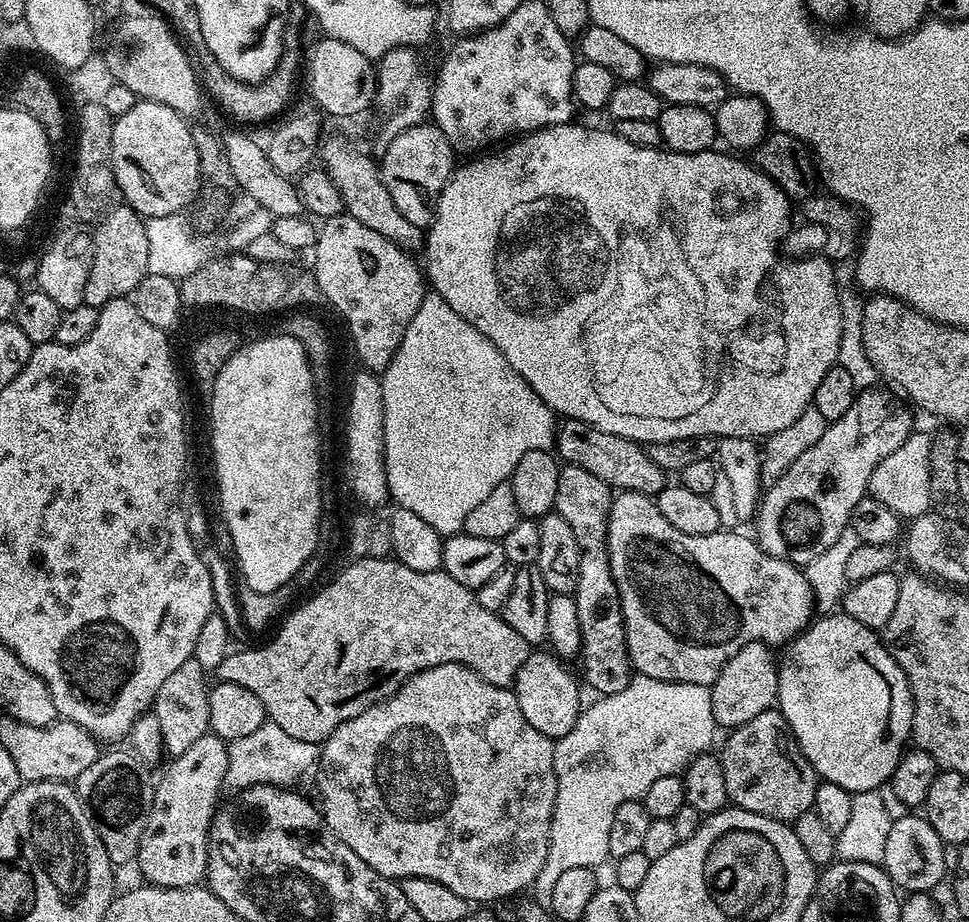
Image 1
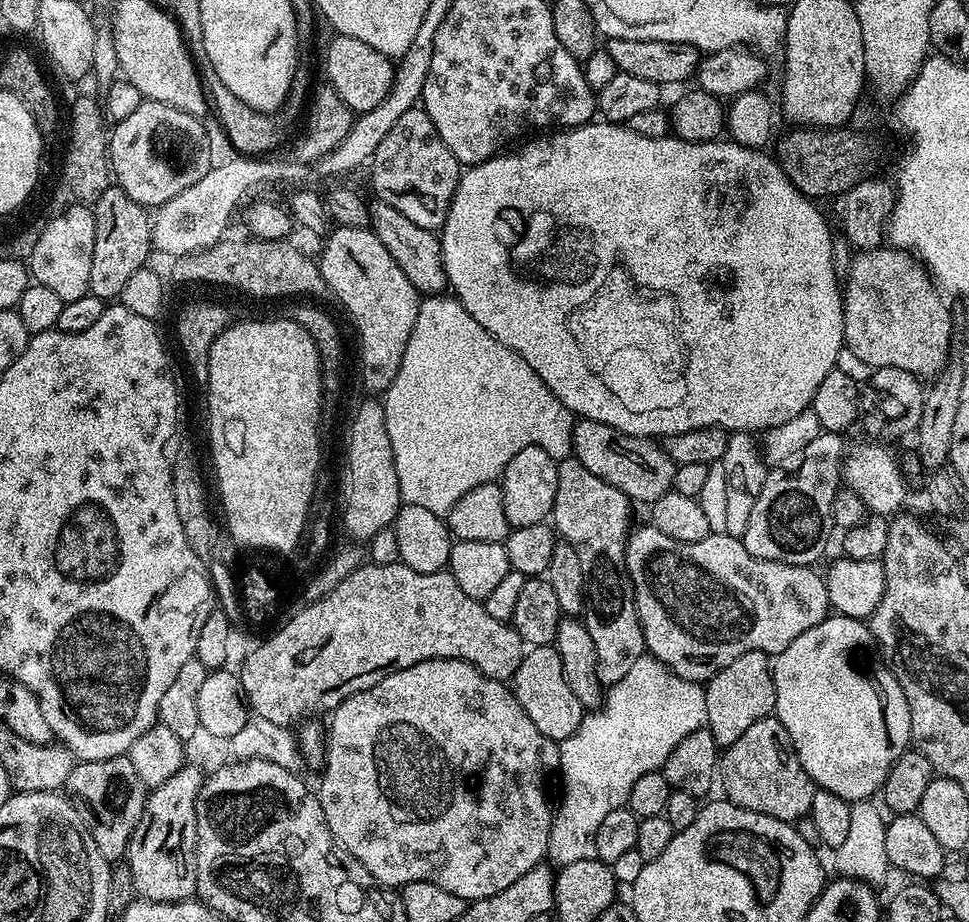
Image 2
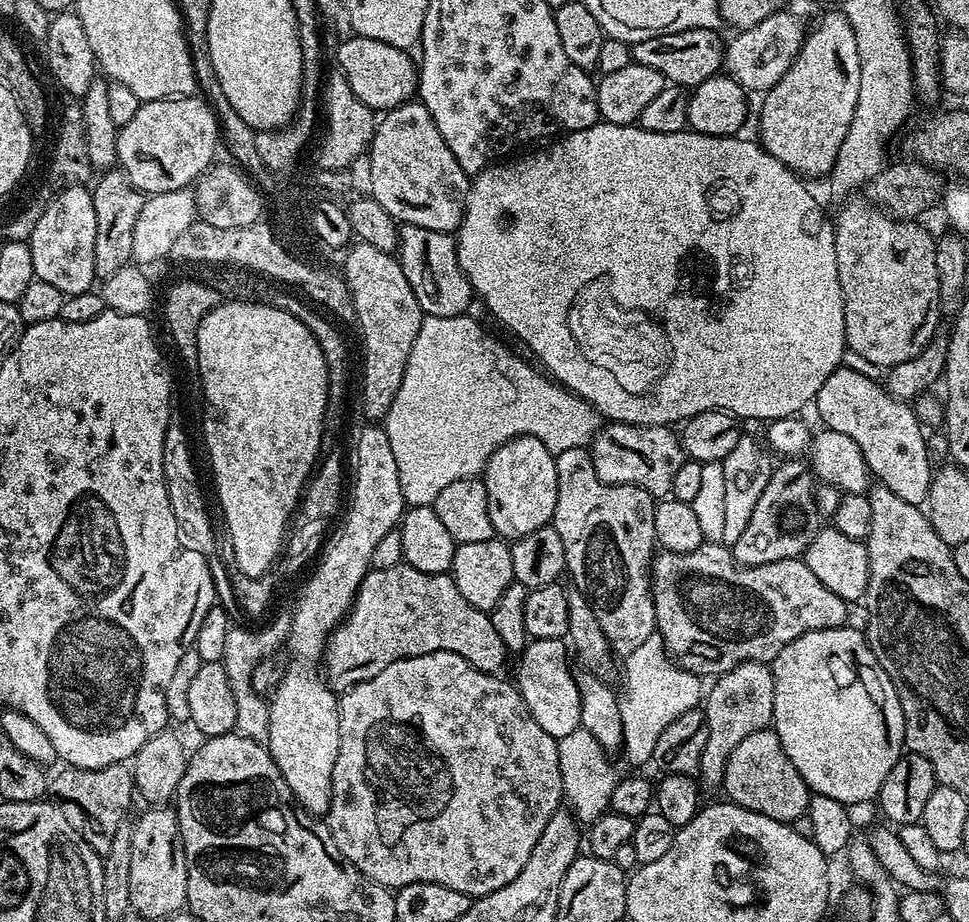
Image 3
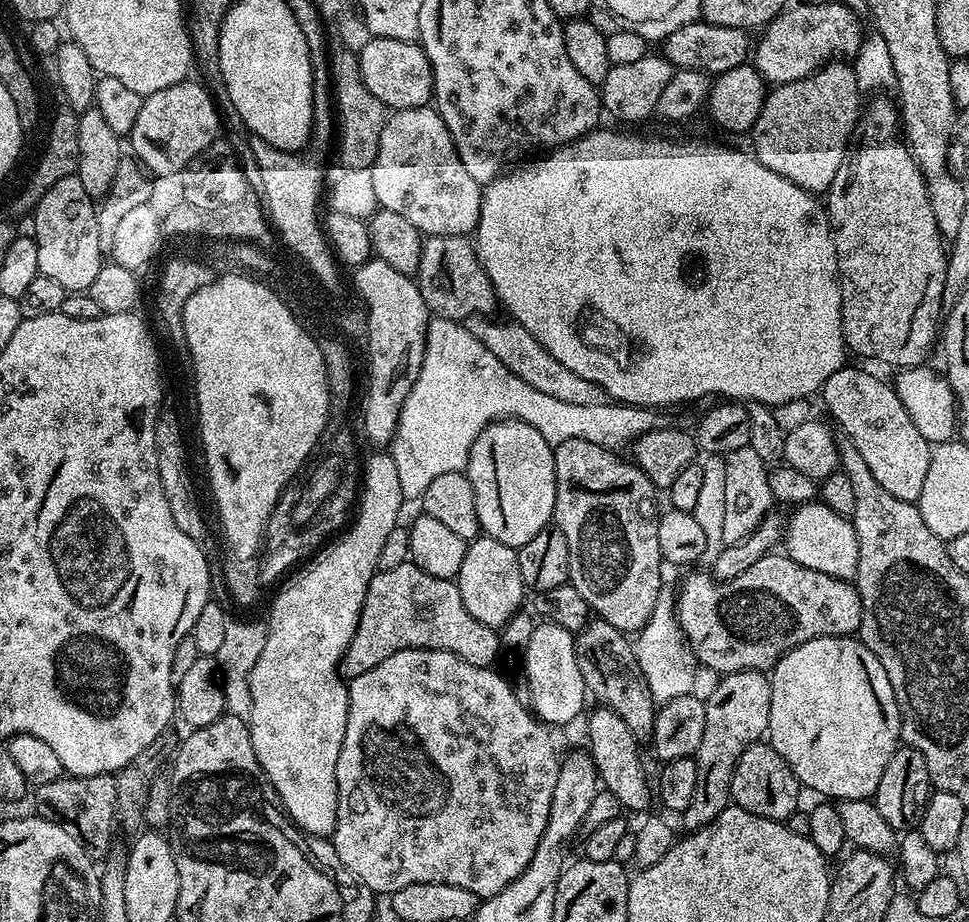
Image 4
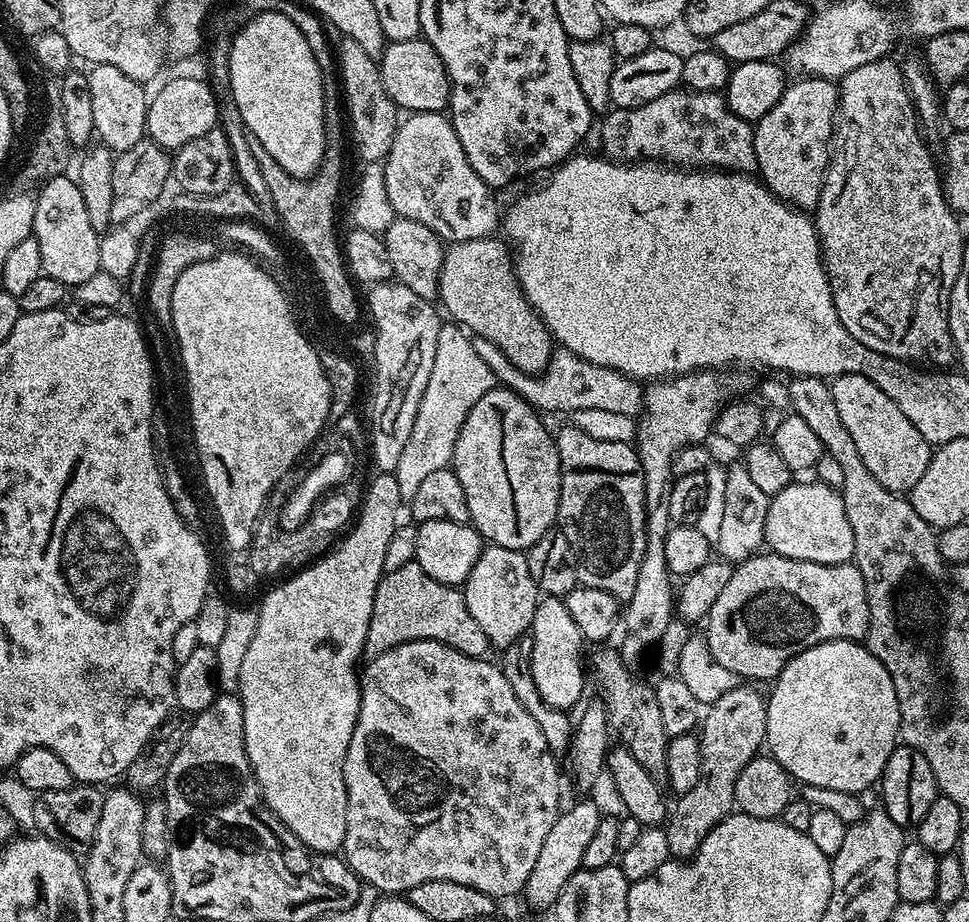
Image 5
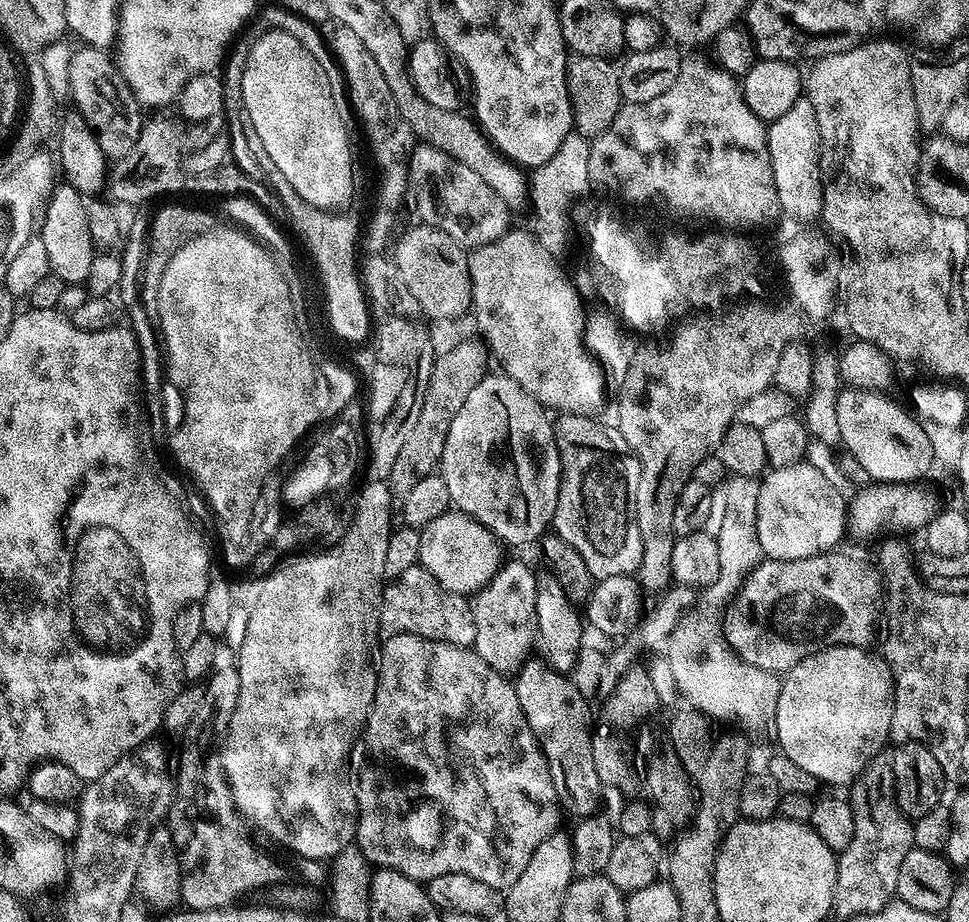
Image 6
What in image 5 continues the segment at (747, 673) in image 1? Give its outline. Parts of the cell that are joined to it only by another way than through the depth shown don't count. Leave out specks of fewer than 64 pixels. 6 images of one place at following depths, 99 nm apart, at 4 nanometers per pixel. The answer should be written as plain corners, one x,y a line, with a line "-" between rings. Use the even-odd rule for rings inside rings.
737,686
726,690
722,698
707,705
698,728
700,749
702,750
702,774
694,790
679,797
675,802
676,809
671,809
663,825
666,842
670,842
672,856
690,858
698,850
700,843
714,830
718,822
731,816
736,808
734,786
738,786
738,774
765,747
768,739
766,730
765,697
755,692
755,687

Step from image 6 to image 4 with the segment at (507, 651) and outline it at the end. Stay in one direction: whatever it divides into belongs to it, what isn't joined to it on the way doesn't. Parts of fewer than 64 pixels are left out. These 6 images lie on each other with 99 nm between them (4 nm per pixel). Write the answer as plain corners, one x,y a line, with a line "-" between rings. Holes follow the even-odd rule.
481,534
471,541
462,558
462,566
454,579
462,594
462,603
466,605
466,610
470,610
470,614
474,618
478,618
478,622
482,622
482,626
490,626
499,630
504,627
506,622
510,622
513,614
521,611
523,604
520,603
524,600
526,589
522,582
522,570
518,570
518,551
506,546
506,542
498,542
498,538
490,538

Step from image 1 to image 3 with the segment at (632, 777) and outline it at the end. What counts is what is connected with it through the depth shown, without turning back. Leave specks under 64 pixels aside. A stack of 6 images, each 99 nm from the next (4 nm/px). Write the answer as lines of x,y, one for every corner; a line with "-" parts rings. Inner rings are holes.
659,634
646,638
642,646
637,646
634,654
623,657
622,660
622,680
624,676
624,692
619,693
619,701
622,716
622,730
624,731
623,754
628,755
628,760
632,764
648,764
654,754
654,746
658,746
658,737
678,714
686,714
686,710
697,707
702,700
702,688
700,692
701,677
681,668
668,651
664,649
664,643
-
583,727
576,728
574,734
566,734
566,738
558,741
558,766
562,770
564,800
581,825
587,826
609,811
618,773
607,759
605,751

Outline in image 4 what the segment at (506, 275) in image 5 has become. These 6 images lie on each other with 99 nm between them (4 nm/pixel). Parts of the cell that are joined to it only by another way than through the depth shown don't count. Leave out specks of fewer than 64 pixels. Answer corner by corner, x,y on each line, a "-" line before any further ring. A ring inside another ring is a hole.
430,236
424,240
420,255
420,268
415,281
420,285
420,293
426,302
429,313
442,320
463,321
469,313
491,313
497,307
496,291
492,288
486,270
482,270
482,262
478,262
473,241
468,236

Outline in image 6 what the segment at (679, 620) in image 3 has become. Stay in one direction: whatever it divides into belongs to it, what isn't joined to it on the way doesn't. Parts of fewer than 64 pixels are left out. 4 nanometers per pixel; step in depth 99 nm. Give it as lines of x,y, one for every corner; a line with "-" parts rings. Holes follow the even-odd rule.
833,550
823,552
817,556
810,558
794,558
793,560
770,560
765,559
756,567
749,576
744,579
744,585
740,591
736,593
731,601
732,609
726,612
724,620
724,637
728,643
728,647
736,653
736,656
746,662
750,666
754,666
758,670
766,670
767,672
775,672
783,674
790,671
794,666
798,666
798,662
802,662
802,658
806,658
815,652
821,652
827,648
862,648
871,649
872,643
876,640
876,631
882,628
882,605
884,603
885,591
882,583
882,577
875,567
872,568
864,560
859,560
856,556
847,556
841,550

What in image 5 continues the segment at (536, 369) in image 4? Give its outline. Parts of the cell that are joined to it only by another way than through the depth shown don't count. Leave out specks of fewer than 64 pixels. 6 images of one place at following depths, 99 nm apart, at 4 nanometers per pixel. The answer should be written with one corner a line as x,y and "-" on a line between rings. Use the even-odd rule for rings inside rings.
475,336
471,339
478,358
486,363
494,374
497,383
516,392
537,411
565,412
571,414
578,410
613,411
618,414
637,417
644,411
643,385
636,380
614,371
610,367
598,366
596,363
586,362
581,356
574,355
565,348
555,347
550,362
539,373
528,373
519,370
512,362
494,346
489,339

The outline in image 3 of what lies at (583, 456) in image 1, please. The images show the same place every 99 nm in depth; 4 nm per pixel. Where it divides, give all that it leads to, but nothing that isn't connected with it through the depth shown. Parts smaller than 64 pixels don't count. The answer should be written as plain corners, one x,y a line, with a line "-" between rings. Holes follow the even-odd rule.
605,423
592,440
590,451
594,474
598,474
602,482
638,486
657,498
667,497
671,493
678,466
682,466
686,459
679,435
671,427
662,424

